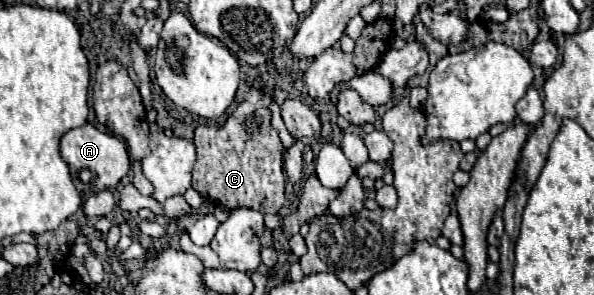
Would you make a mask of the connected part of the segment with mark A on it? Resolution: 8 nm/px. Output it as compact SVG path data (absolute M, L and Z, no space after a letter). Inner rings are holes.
M89 122L63 134L61 156L69 164L73 184L81 194L91 194L91 192L101 192L101 190L115 188L121 182L121 178L127 176L127 172L131 168L125 144L117 136L97 130Z

